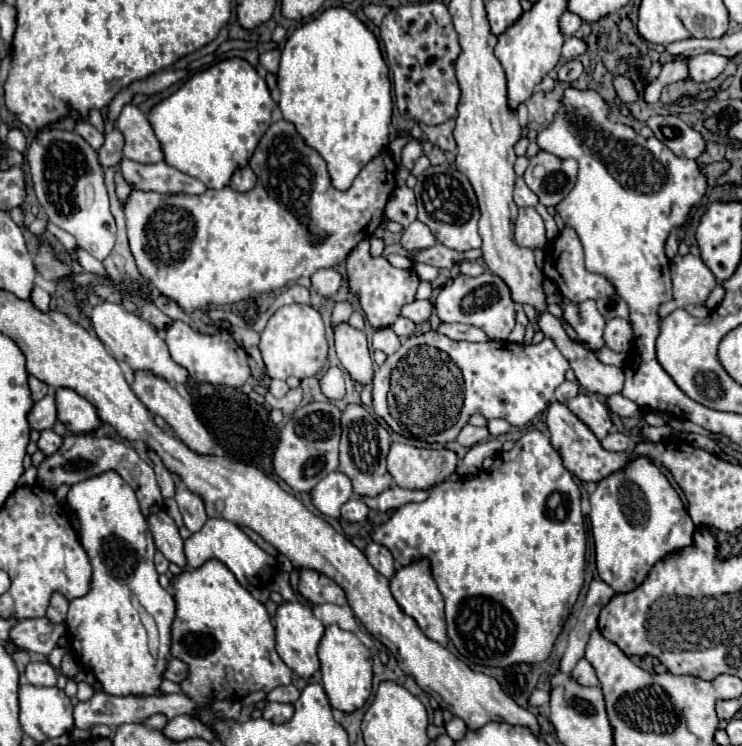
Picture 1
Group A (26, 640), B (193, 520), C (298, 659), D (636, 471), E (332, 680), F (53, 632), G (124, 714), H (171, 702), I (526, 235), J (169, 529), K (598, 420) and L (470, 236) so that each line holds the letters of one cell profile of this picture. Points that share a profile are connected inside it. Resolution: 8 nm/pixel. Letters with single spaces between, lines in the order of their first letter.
A F
B
C
D
E
G H
I
J
K
L

